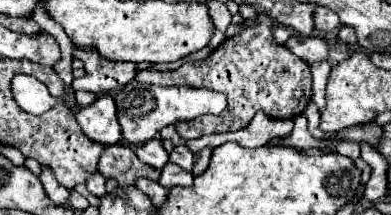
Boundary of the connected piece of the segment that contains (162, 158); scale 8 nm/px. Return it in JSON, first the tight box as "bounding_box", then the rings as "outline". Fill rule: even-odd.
{"bounding_box":[136,139,168,169],"outline":[[[150,139],[150,143],[142,143],[136,147],[136,155],[140,161],[144,161],[146,165],[154,167],[154,169],[162,169],[168,161],[168,151],[162,147],[160,139]]]}

